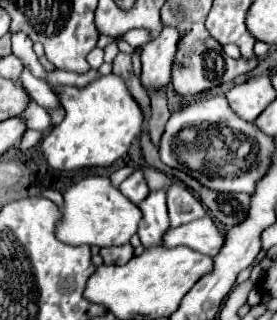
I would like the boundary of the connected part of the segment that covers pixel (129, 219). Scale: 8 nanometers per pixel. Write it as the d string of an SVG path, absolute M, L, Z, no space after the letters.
M90 176L72 184L64 192L62 222L56 228L56 236L66 244L88 244L88 246L122 246L128 244L136 234L142 212L124 194L110 184L106 176Z

